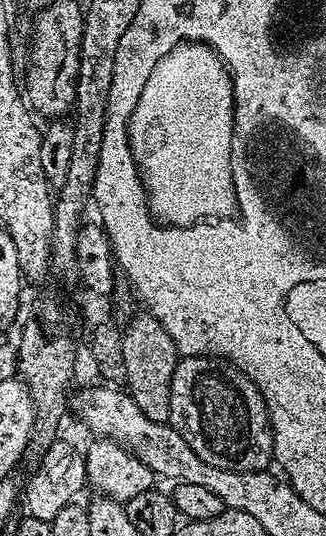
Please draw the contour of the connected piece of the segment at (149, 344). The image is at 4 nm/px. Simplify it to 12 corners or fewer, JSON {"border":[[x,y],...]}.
{"border":[[132,314],[125,387],[145,417],[171,418],[181,356],[165,325]]}

